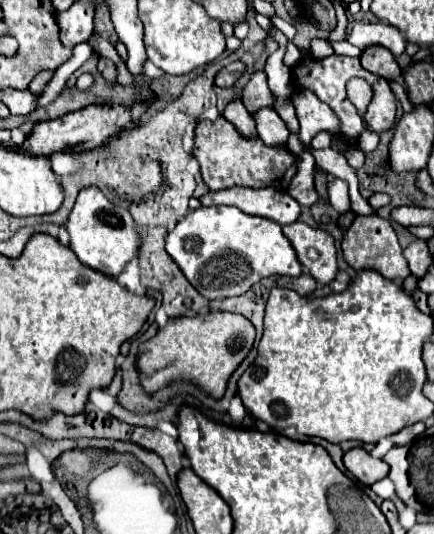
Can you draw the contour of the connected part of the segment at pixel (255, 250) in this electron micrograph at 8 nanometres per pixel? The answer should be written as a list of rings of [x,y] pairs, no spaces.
[[[216,206],[216,208],[204,208],[190,212],[186,218],[182,218],[174,230],[166,236],[166,252],[170,258],[178,264],[178,268],[184,272],[186,280],[208,300],[228,298],[228,296],[240,296],[246,290],[250,290],[252,284],[260,282],[262,278],[280,274],[280,276],[300,276],[302,266],[296,258],[296,252],[292,250],[292,244],[282,234],[282,226],[274,220],[266,220],[262,216],[250,216],[234,206]]]

